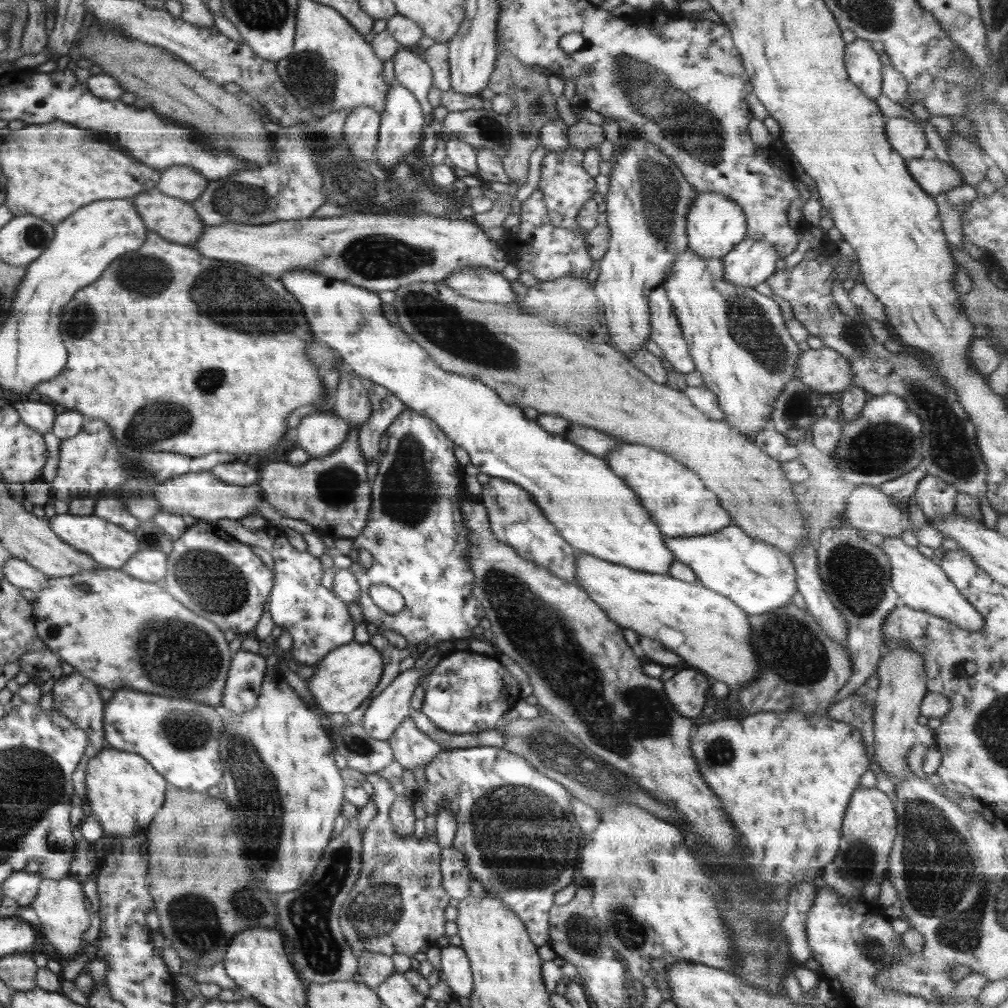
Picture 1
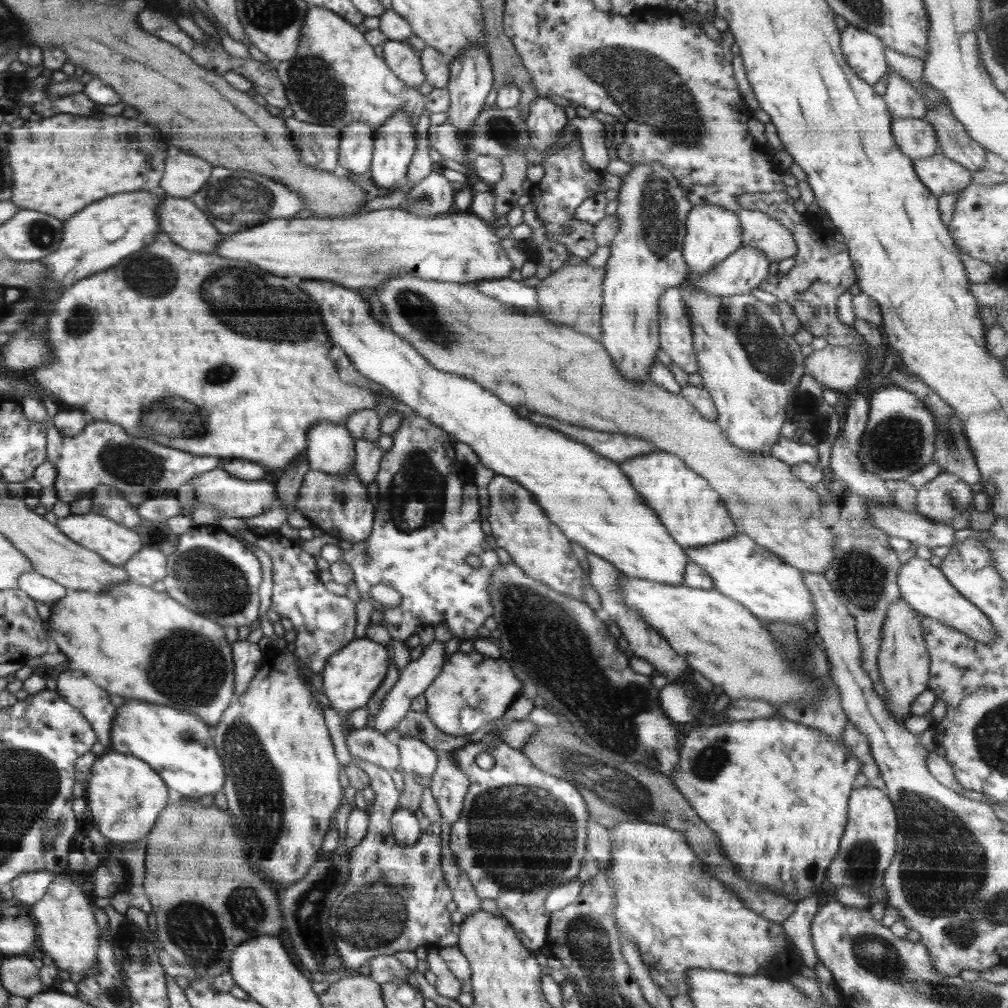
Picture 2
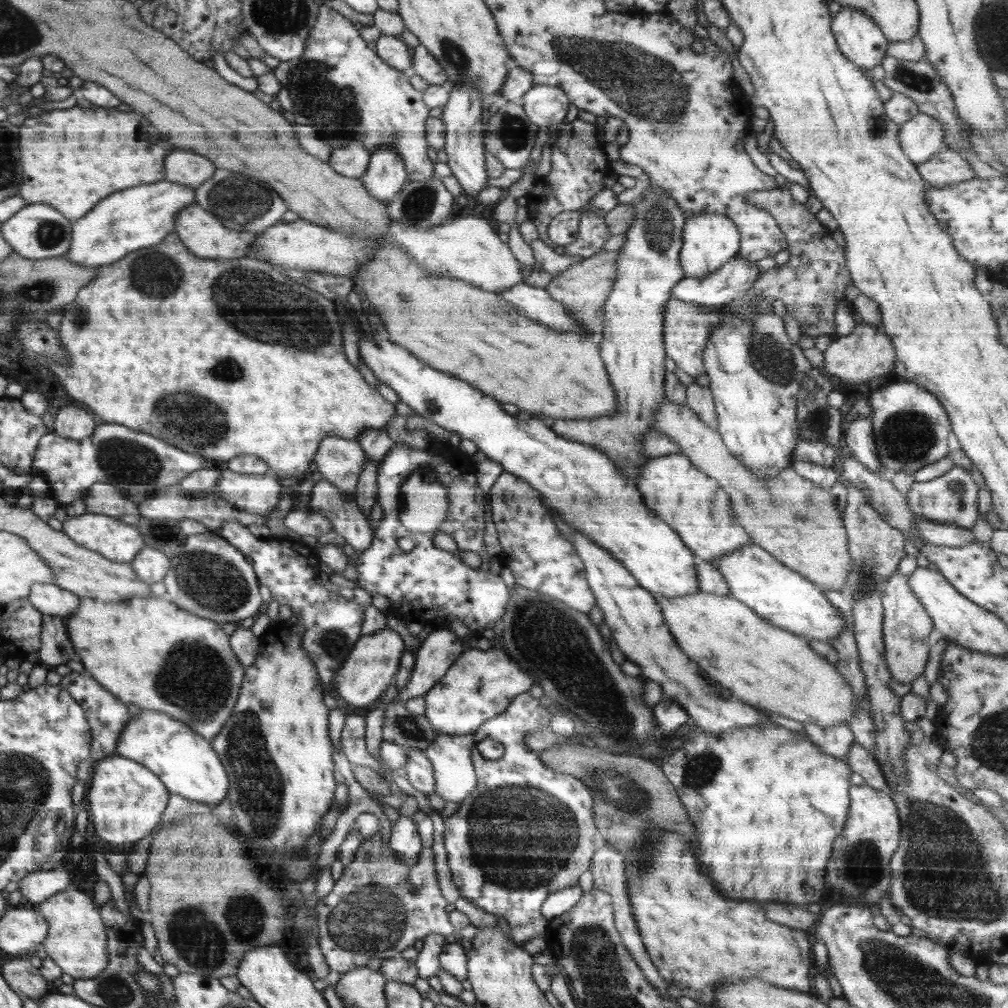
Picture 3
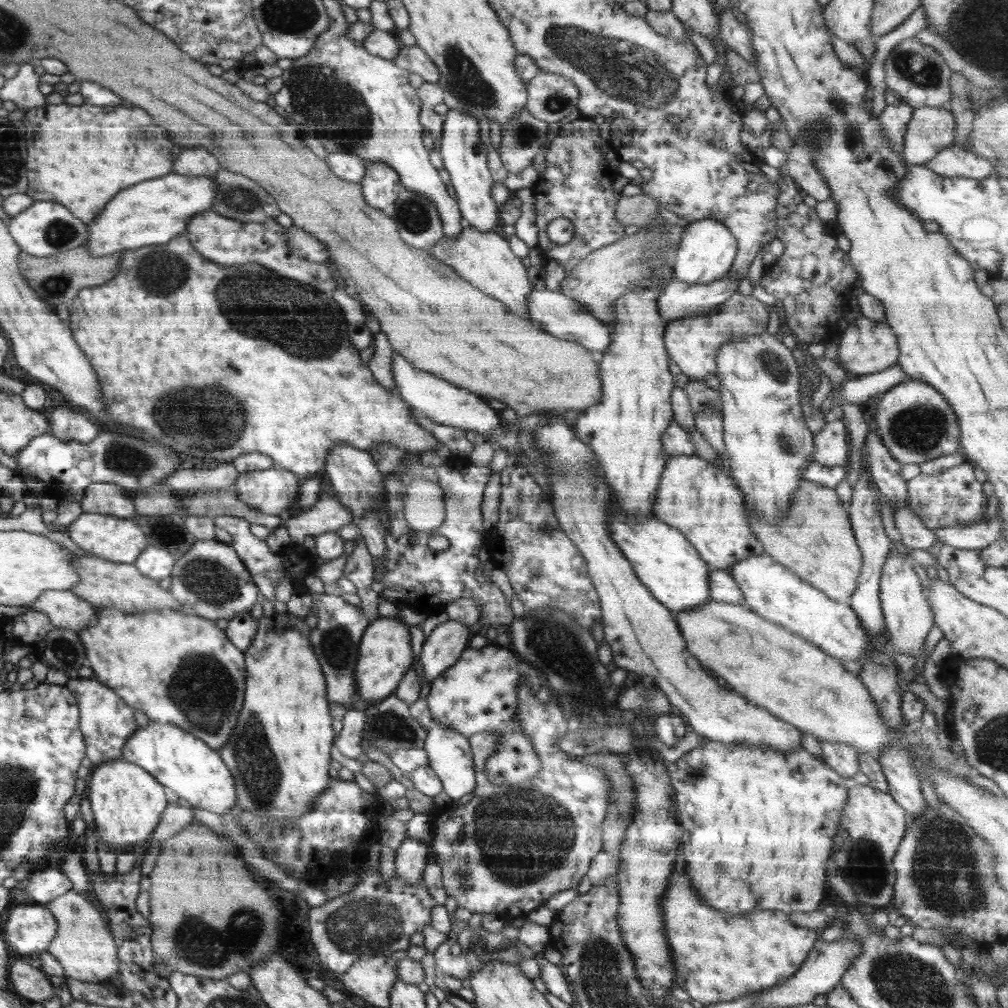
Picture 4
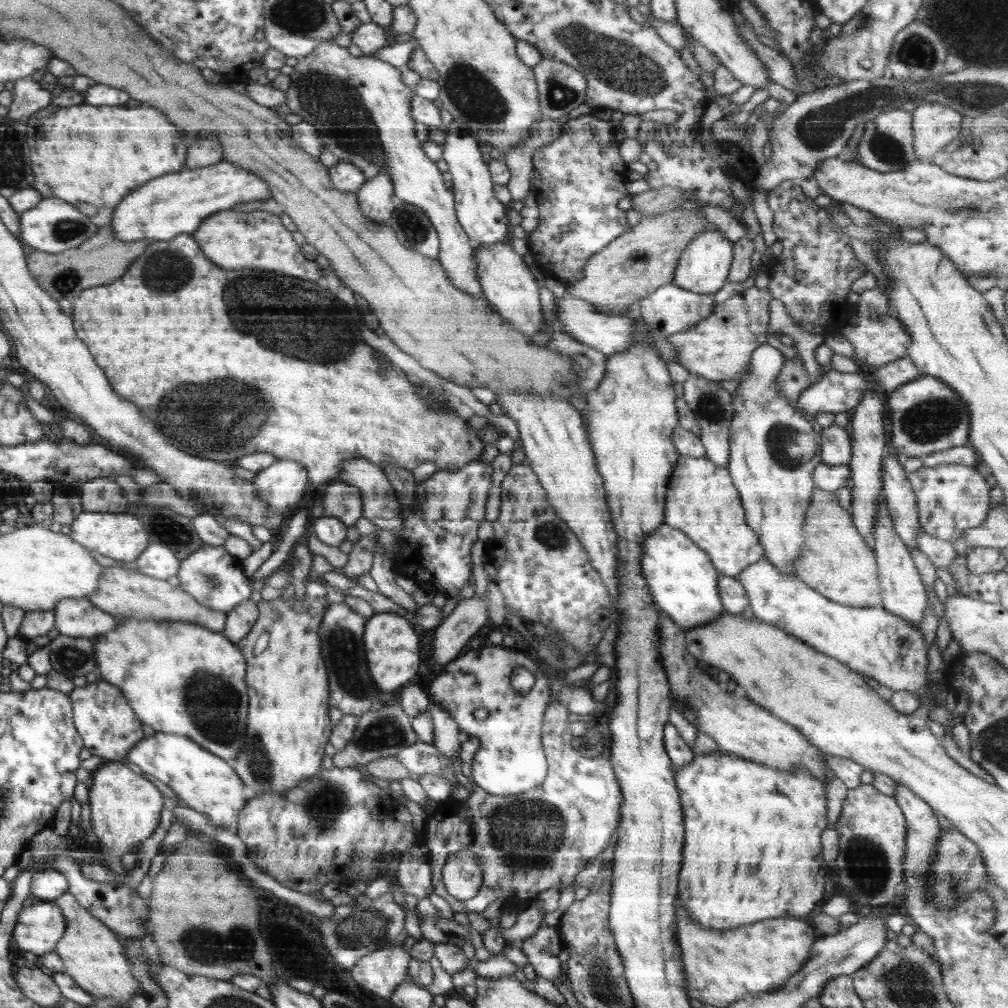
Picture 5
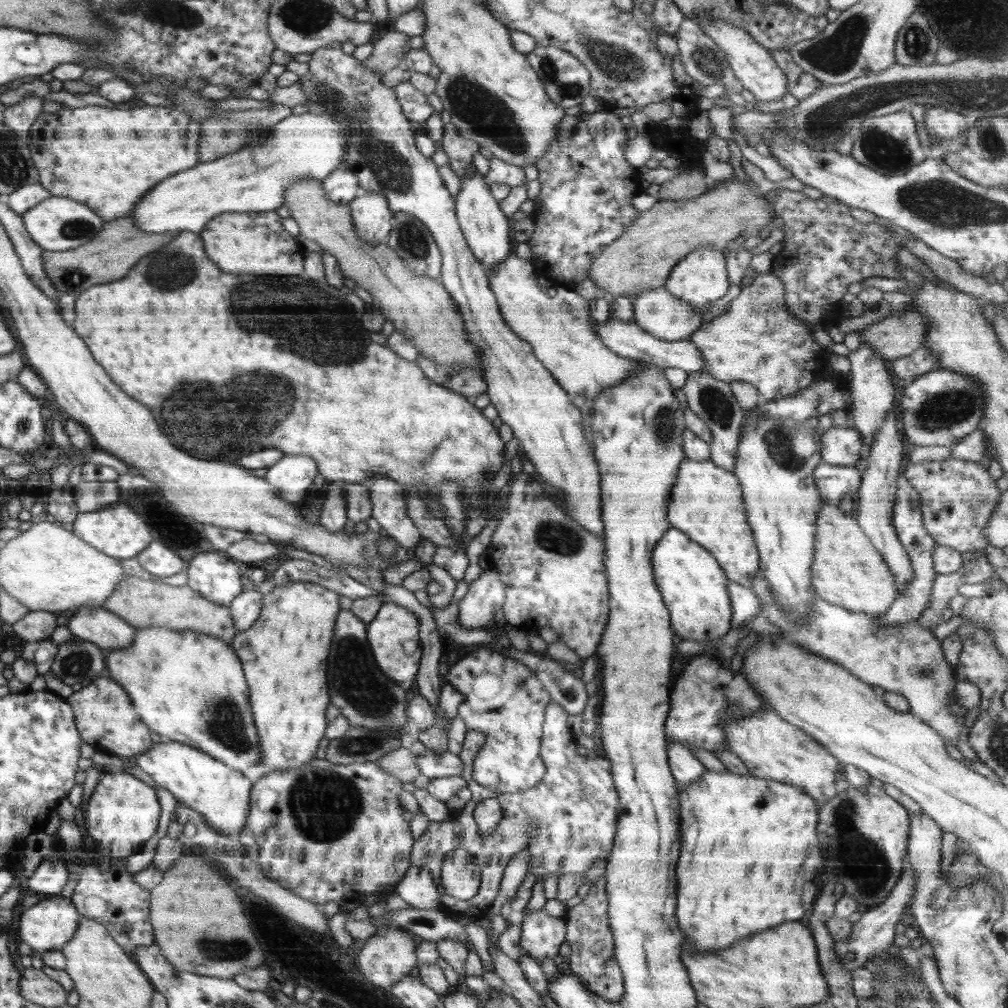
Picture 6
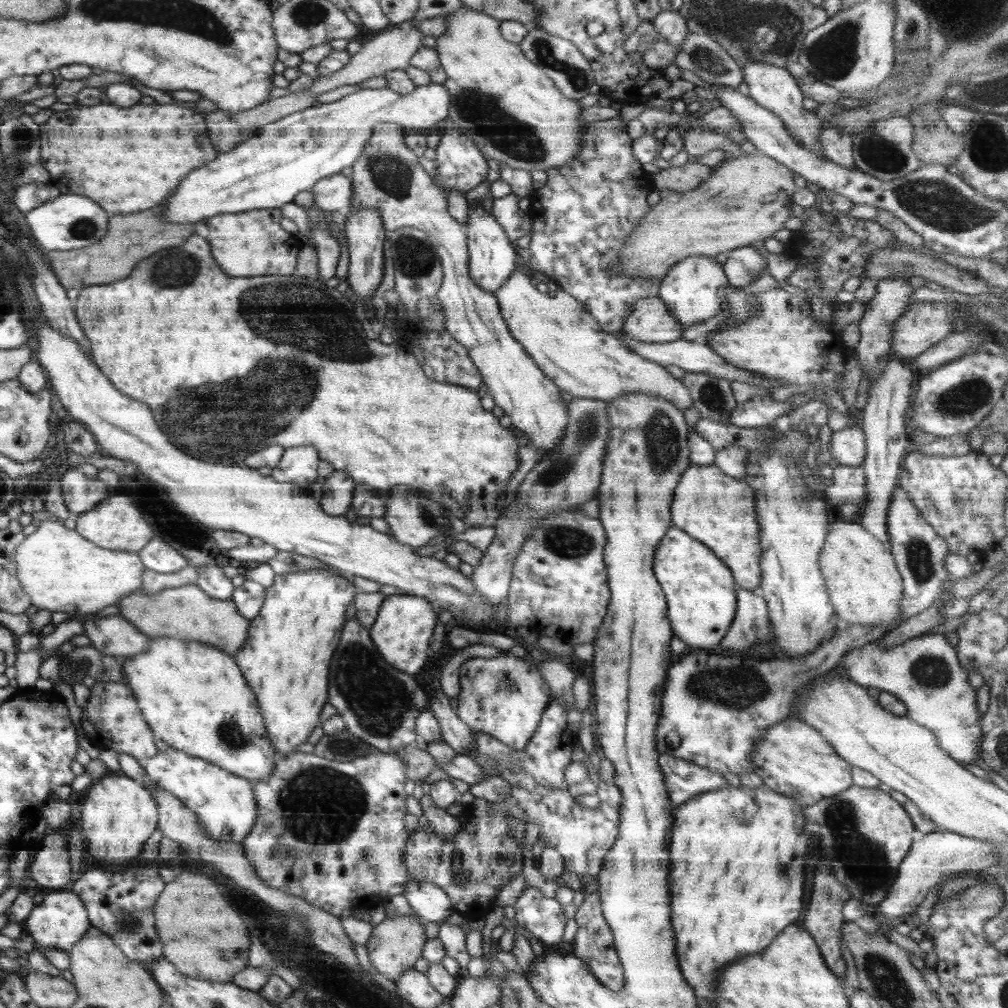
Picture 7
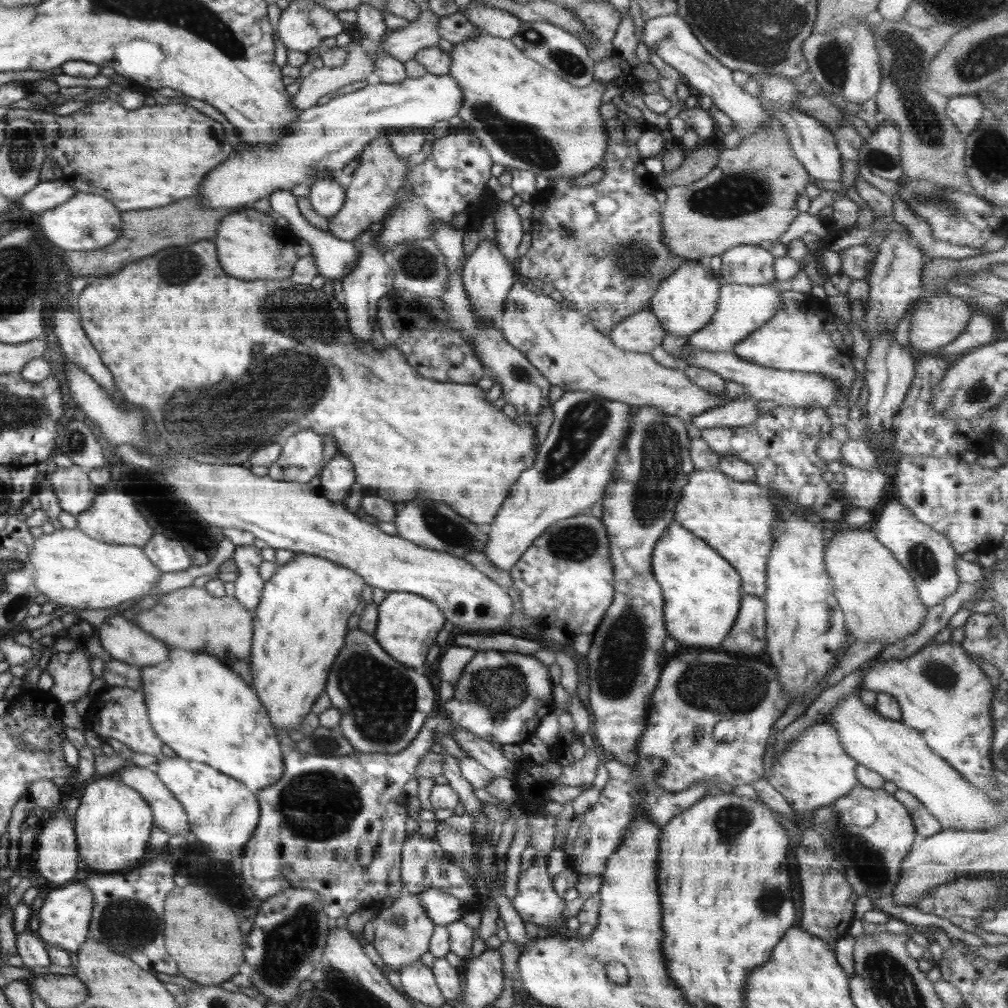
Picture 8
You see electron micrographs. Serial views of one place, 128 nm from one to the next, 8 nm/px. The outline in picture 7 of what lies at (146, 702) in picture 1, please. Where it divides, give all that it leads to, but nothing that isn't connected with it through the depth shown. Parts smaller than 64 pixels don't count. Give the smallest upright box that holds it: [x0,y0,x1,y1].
[142,747,257,843]

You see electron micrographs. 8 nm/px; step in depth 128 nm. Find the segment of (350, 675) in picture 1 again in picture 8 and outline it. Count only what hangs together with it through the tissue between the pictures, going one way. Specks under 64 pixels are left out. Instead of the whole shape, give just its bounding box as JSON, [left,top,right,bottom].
[374,591,445,669]

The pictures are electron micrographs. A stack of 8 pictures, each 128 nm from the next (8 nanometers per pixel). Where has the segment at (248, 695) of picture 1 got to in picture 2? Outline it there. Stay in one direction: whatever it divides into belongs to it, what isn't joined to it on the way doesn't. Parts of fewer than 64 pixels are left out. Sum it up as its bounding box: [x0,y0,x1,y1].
[231,640,263,696]

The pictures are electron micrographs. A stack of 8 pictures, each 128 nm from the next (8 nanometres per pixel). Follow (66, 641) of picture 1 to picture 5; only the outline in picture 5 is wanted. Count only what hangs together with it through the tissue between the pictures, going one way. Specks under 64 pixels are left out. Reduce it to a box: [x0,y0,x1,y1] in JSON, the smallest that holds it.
[94,618,249,764]

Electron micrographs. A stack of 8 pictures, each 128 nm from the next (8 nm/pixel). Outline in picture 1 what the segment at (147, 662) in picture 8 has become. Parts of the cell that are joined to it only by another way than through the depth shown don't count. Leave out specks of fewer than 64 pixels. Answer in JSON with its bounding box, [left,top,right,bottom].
[5,557,48,592]

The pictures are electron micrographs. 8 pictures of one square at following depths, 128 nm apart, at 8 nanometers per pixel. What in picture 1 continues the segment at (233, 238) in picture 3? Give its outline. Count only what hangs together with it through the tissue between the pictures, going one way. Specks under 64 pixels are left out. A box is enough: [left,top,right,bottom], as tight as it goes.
[130,187,204,246]

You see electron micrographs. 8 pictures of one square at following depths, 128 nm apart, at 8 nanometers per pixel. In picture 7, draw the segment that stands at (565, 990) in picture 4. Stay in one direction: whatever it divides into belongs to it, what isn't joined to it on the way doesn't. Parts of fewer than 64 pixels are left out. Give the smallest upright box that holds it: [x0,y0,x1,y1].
[514,887,567,949]

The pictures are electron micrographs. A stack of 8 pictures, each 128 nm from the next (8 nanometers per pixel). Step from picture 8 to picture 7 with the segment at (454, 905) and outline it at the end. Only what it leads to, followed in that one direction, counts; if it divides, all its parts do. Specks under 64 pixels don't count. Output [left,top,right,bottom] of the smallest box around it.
[403,881,453,922]

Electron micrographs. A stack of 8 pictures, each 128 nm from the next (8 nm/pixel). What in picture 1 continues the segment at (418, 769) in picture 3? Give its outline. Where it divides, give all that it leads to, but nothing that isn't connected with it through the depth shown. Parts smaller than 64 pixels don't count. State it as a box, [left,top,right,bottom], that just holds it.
[386,714,444,770]

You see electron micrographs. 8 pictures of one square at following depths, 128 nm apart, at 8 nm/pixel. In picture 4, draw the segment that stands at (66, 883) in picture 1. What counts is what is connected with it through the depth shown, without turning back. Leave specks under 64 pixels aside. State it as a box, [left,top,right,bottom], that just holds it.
[44,890,118,984]

